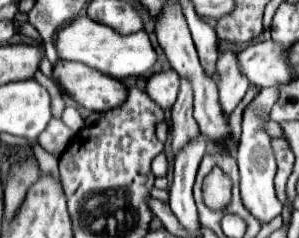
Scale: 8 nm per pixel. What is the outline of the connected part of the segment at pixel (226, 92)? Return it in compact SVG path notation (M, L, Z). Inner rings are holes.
M225 50L217 64L215 64L215 74L219 76L219 104L225 116L229 116L239 102L243 100L249 84L247 80L243 80L243 76L239 76L239 68L235 64L235 52Z

